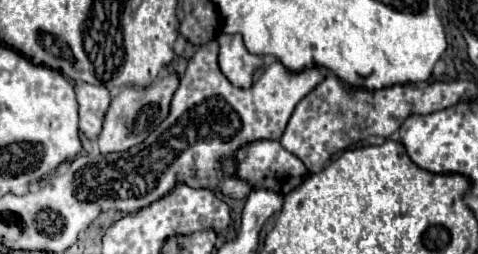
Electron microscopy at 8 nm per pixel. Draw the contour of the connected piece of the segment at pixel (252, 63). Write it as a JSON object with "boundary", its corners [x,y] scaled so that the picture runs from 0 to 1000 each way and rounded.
{"boundary":[[[460,134],[452,150],[460,205],[456,205],[456,260],[464,291],[498,346],[527,339],[527,291],[536,268],[552,260],[548,220],[523,213],[506,165],[502,134]]]}

